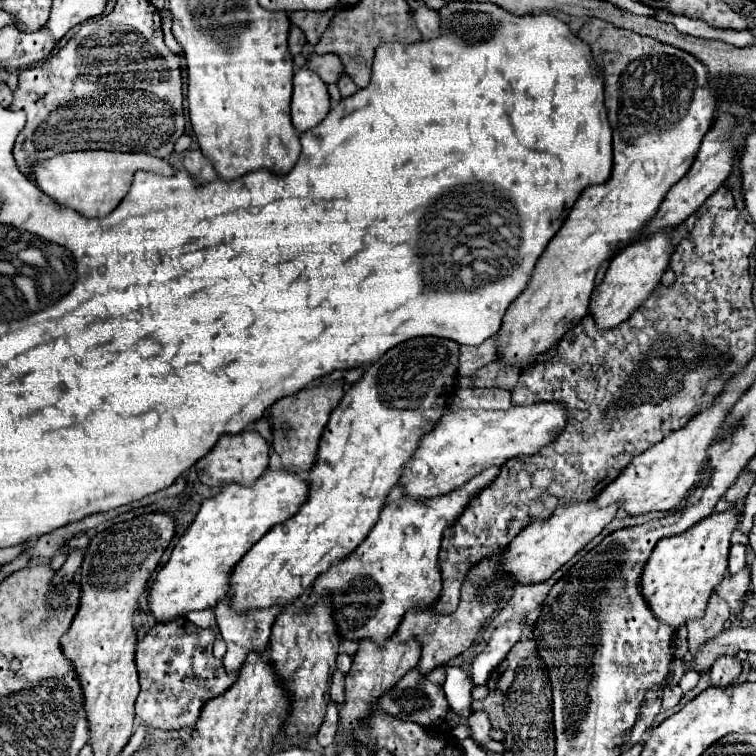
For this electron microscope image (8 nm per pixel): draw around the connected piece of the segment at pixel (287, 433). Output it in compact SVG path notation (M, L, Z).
M311 387L301 389L295 395L279 399L267 413L267 419L273 427L273 449L281 457L281 463L287 471L309 471L317 457L319 437L329 421L331 411L339 405L343 397L343 387L325 389L325 387Z

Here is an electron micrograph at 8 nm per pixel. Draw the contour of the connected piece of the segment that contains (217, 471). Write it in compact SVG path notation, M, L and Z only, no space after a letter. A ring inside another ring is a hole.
M243 431L237 435L223 435L217 445L205 455L205 467L201 469L201 481L209 487L221 487L225 483L253 485L269 465L269 447L265 439L255 431Z

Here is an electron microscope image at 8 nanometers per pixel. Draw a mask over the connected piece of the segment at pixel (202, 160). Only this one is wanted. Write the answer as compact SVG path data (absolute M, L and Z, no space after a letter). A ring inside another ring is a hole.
M187 151L183 165L197 183L211 183L217 179L217 173L215 173L211 161L201 151Z

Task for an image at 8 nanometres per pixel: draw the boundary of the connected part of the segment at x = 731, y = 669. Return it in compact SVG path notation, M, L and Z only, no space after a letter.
M719 657L709 675L715 687L727 687L741 675L741 661L737 657Z

